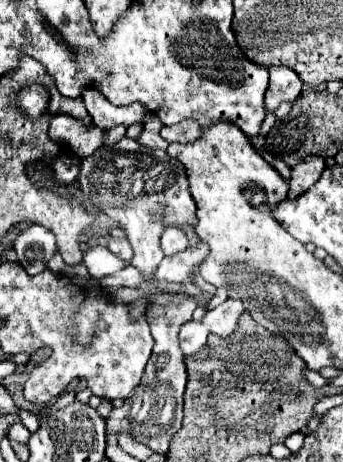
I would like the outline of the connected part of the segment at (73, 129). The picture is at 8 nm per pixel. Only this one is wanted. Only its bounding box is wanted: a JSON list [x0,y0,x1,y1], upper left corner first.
[49,113,107,157]

